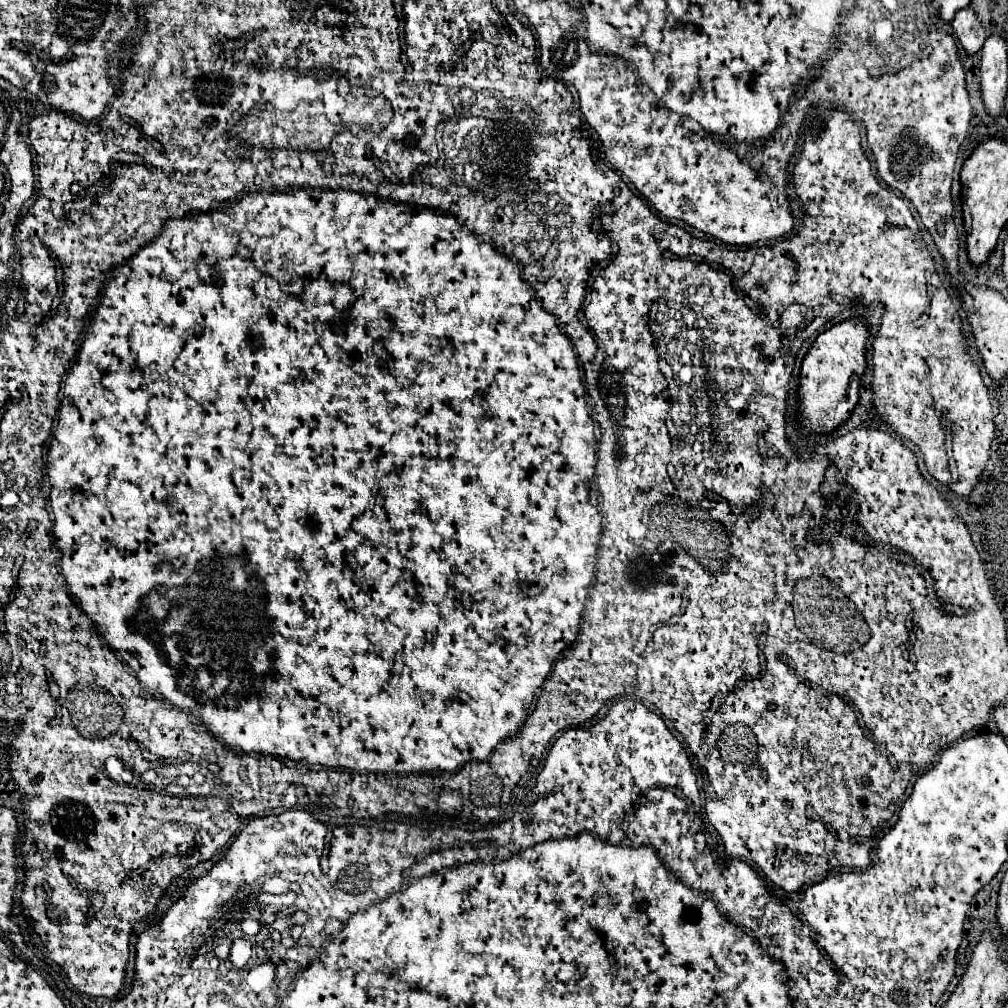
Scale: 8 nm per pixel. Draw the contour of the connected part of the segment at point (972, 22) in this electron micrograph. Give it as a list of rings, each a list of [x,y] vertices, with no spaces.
[[[967,7],[967,9],[961,9],[955,19],[953,19],[953,31],[961,43],[961,47],[967,51],[967,55],[977,55],[985,43],[985,29],[981,25],[981,21],[977,19],[977,13]]]

